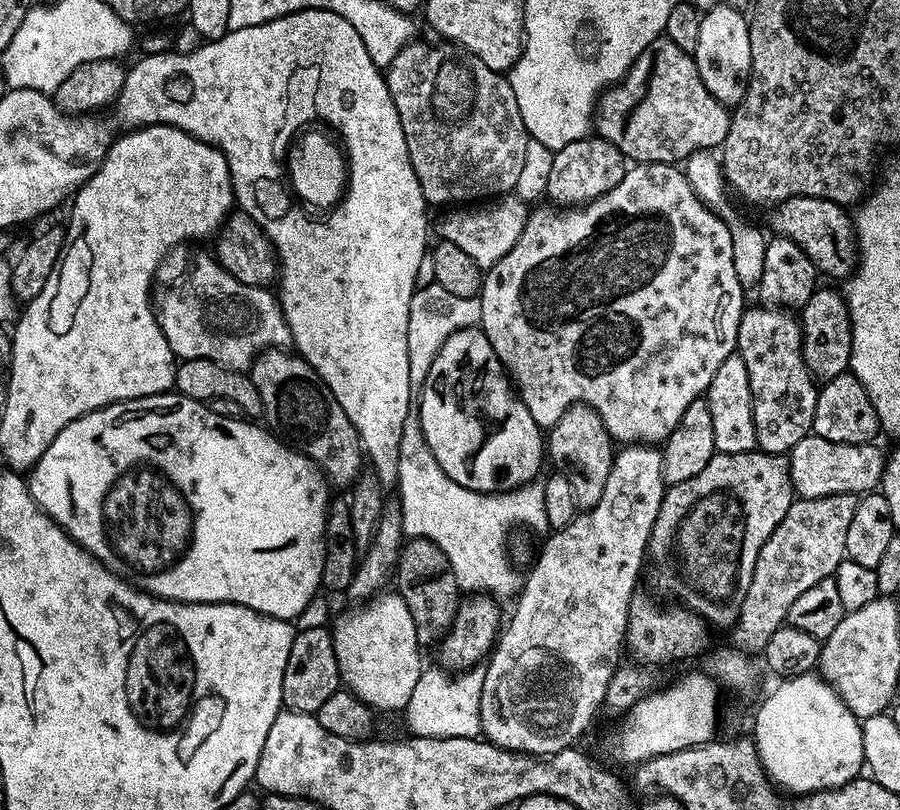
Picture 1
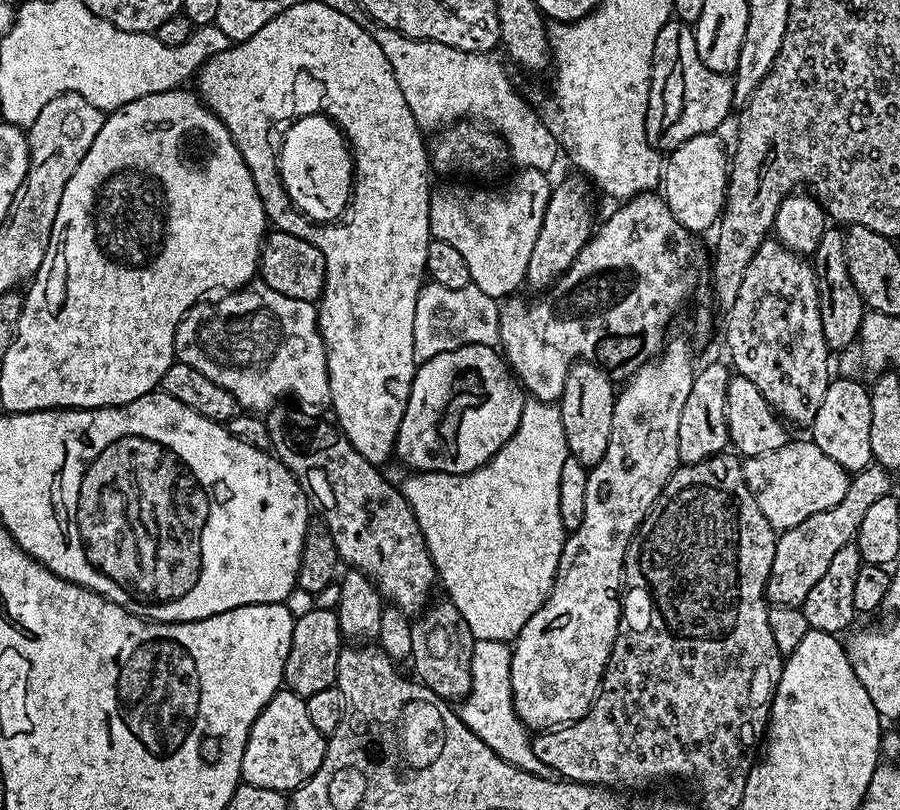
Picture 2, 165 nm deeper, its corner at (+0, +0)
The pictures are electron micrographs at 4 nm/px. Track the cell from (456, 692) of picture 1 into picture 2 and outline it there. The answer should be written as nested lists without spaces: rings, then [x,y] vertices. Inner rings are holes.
[[[476,640],[471,655],[471,690],[461,703],[459,714],[467,728],[473,730],[474,734],[477,734],[482,742],[486,742],[503,761],[510,762],[515,768],[533,773],[536,777],[551,780],[555,777],[553,768],[539,761],[533,752],[527,728],[517,718],[510,682],[511,661],[512,648],[507,641]]]

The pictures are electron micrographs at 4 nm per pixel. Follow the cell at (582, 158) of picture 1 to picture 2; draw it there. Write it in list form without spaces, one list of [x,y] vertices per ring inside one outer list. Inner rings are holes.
[[[583,175],[568,176],[561,184],[553,187],[542,230],[538,230],[538,242],[534,242],[534,251],[530,254],[528,269],[524,275],[527,287],[547,289],[556,283],[560,276],[571,266],[574,258],[586,246],[590,233],[593,231],[592,224],[592,196],[588,193],[590,184]]]

